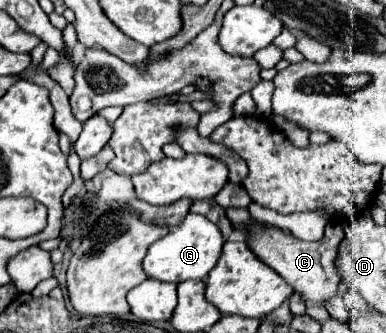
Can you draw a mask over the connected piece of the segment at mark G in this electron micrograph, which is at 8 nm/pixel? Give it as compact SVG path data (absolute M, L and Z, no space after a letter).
M188 214L178 228L172 228L164 238L154 242L148 248L148 254L142 262L142 268L148 278L162 282L184 282L184 280L202 280L218 262L224 246L224 238L216 224L200 214Z

